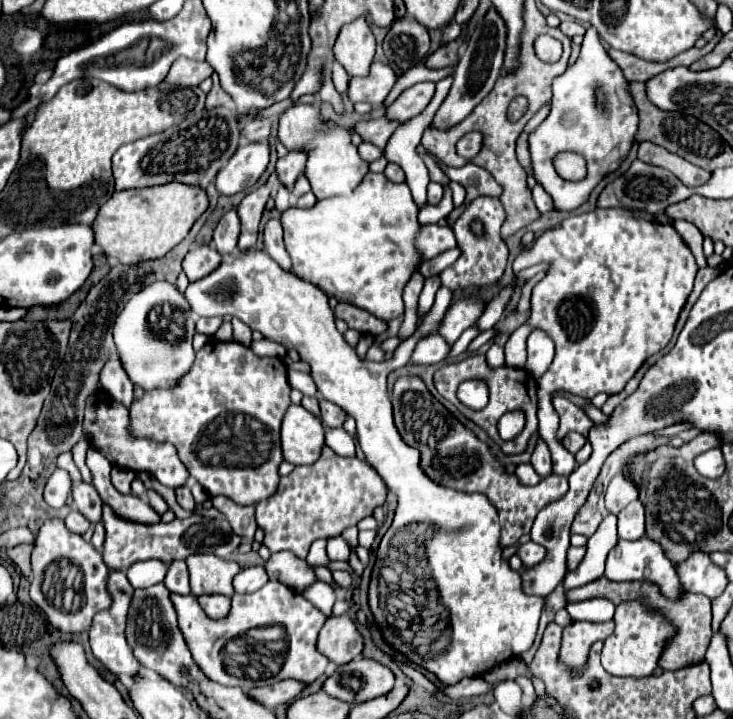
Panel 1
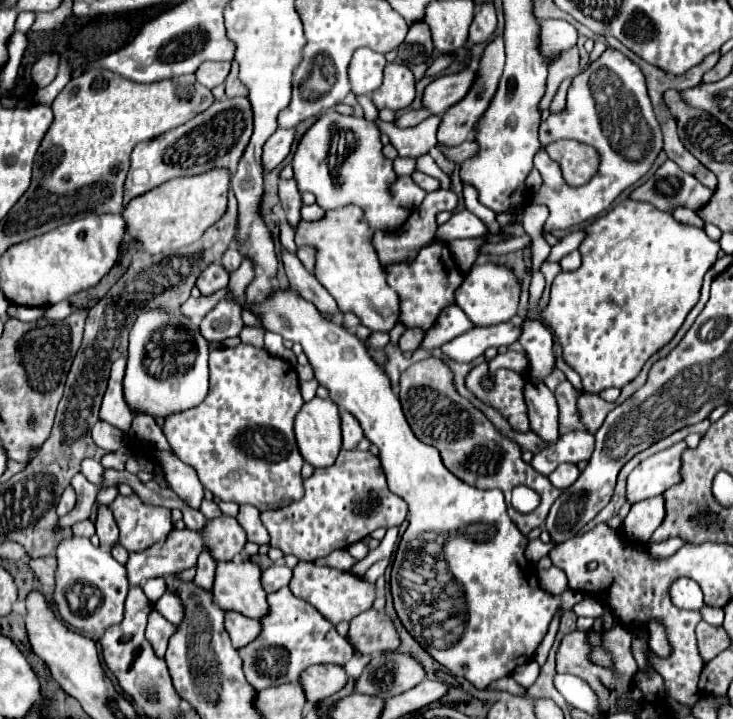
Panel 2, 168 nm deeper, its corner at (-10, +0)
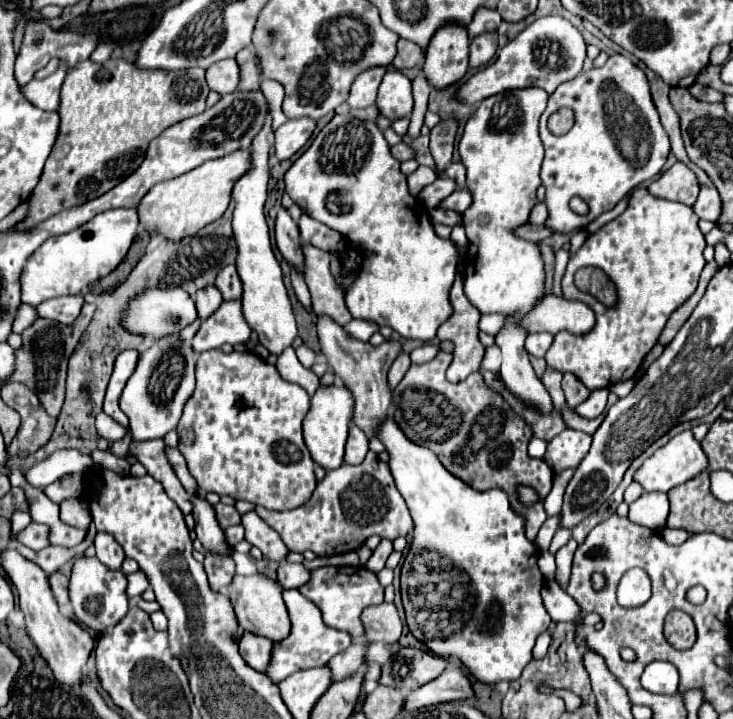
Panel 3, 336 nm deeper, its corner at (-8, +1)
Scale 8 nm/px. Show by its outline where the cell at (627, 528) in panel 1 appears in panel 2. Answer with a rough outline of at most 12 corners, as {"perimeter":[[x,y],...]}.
{"perimeter":[[663,496],[635,502],[625,518],[631,540],[649,542],[663,522]]}

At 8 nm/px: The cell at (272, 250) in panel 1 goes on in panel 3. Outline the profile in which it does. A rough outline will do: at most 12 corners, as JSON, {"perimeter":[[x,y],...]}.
{"perimeter":[[319,317],[329,367],[355,397],[355,425],[373,439],[389,417],[387,371],[401,343],[347,337]]}

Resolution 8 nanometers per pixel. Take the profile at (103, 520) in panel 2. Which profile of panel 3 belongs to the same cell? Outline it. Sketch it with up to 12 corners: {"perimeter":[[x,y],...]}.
{"perimeter":[[97,533],[97,559],[119,571],[125,553],[109,533]]}

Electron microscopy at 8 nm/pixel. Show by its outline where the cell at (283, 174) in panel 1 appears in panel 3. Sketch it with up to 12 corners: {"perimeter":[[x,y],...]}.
{"perimeter":[[285,209],[275,221],[275,243],[283,259],[303,273],[297,223]]}

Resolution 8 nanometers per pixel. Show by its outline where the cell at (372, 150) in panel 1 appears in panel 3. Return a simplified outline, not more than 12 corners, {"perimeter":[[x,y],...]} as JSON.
{"perimeter":[[407,143],[391,147],[397,161],[415,159],[415,151]]}

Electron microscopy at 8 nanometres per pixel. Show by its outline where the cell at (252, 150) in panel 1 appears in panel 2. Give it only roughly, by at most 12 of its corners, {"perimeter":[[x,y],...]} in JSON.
{"perimeter":[[281,130],[263,146],[265,172],[287,158],[295,130]]}

